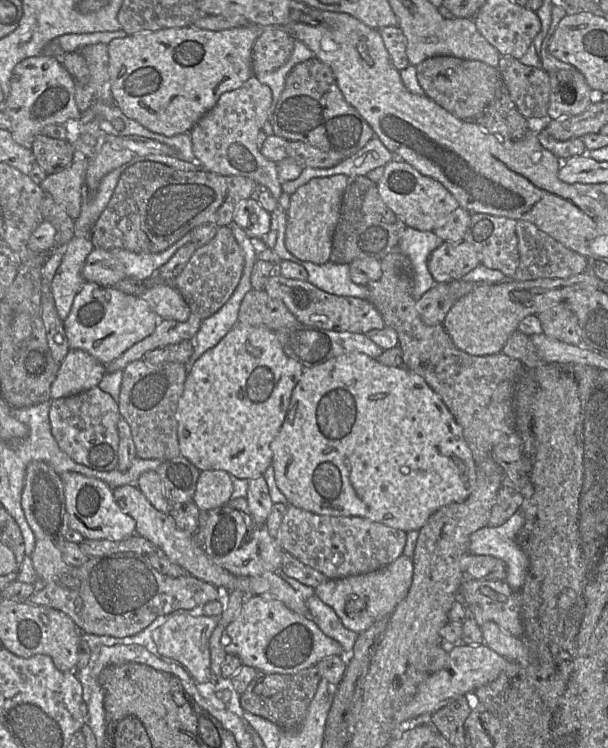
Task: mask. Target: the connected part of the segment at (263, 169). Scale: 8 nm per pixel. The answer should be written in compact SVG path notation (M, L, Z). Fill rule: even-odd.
M252 76L238 89L223 93L216 105L205 114L190 131L195 161L202 169L223 176L244 176L268 189L278 200L282 184L277 173L277 163L266 158L257 147L258 133L267 122L267 112L272 101L269 86Z

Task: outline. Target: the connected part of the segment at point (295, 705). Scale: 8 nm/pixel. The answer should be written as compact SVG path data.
M316 665L296 674L258 671L247 689L241 694L240 703L244 711L267 719L286 731L293 731L301 726L321 679Z

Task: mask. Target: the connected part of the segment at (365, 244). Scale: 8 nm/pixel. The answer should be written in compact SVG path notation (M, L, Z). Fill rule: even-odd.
M363 175L348 177L333 235L330 261L348 265L356 259L375 259L380 262L398 249L405 228L402 219L383 202L377 183Z

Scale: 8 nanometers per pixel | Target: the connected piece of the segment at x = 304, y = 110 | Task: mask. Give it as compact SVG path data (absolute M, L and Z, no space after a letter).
M315 57L298 63L287 75L285 87L276 103L271 124L275 135L288 142L301 141L312 145L338 162L357 153L375 136L370 125L345 100L330 66Z

